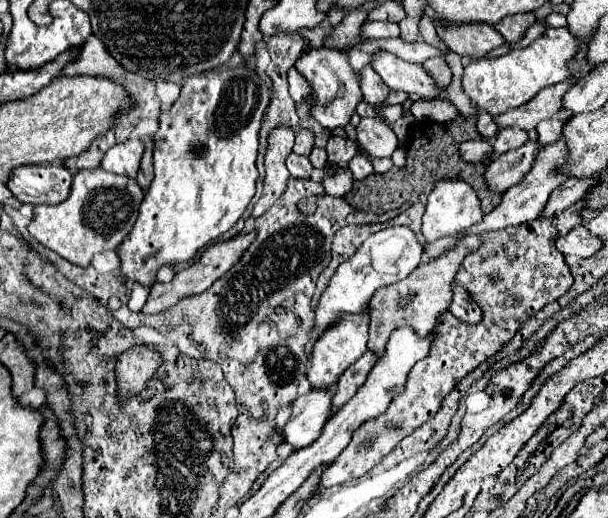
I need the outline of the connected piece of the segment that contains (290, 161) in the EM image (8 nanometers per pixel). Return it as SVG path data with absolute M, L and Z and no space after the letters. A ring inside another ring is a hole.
M290 153L288 159L286 159L286 167L290 171L292 177L296 179L308 179L310 177L310 171L314 169L308 161L306 155L296 155L296 153Z

